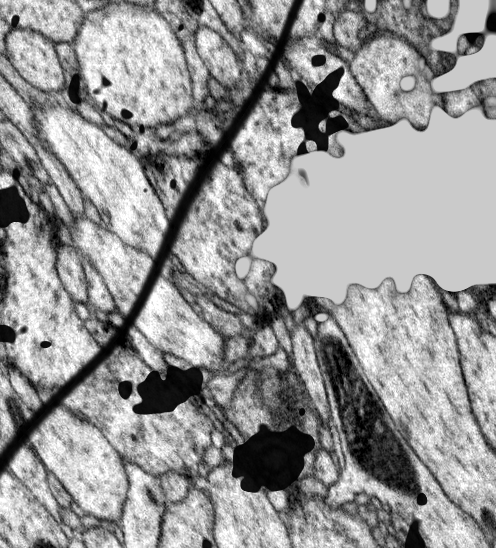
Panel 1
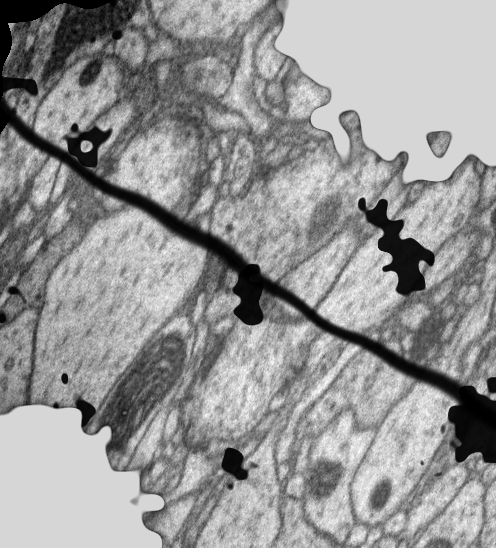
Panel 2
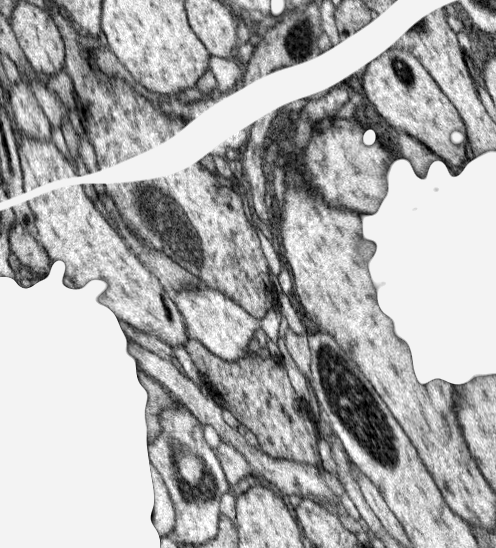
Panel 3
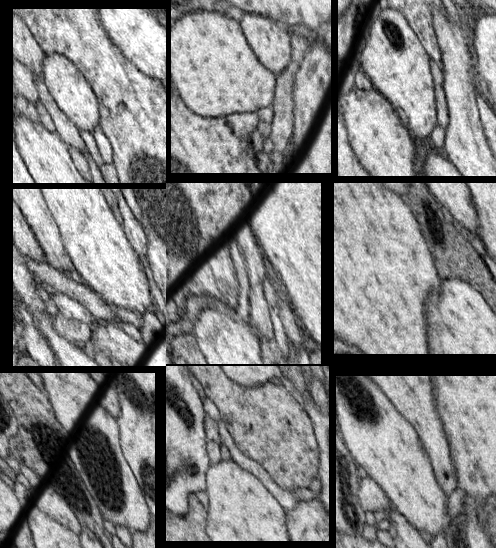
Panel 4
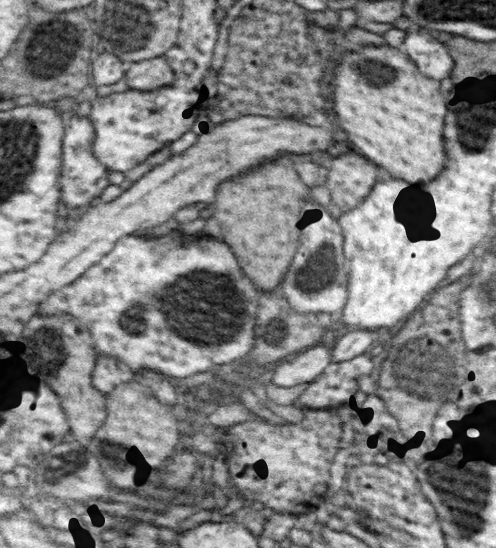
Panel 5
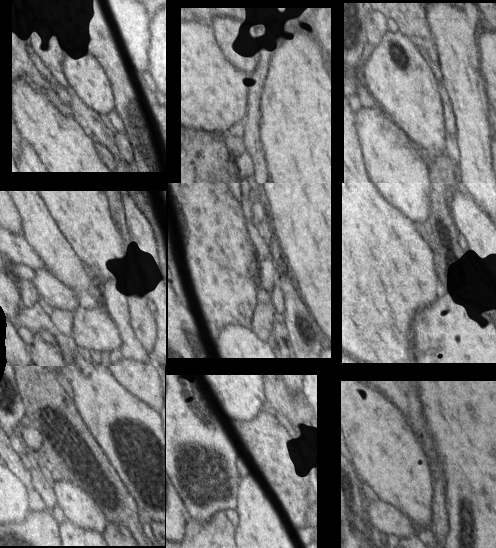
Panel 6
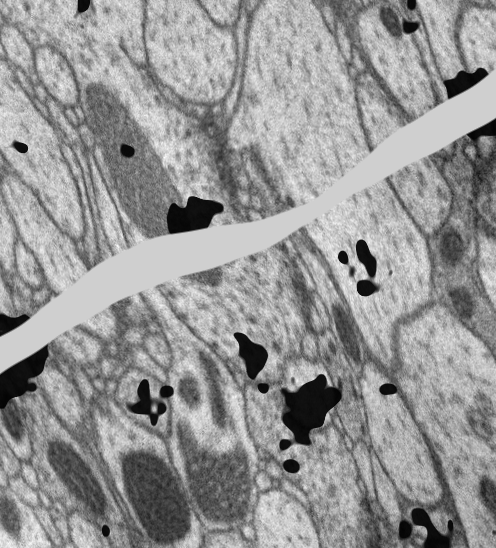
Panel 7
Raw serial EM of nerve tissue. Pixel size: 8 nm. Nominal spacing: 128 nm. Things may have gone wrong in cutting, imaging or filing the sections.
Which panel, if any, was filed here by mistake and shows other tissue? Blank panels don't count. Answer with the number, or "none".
5

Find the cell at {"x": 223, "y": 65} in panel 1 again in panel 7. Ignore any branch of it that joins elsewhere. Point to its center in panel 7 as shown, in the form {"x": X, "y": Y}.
{"x": 225, "y": 1}

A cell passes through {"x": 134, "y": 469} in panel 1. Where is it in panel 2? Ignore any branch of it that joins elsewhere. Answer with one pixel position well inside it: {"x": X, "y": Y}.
{"x": 335, "y": 453}

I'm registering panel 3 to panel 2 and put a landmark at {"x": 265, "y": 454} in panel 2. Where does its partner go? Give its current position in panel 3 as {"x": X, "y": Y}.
{"x": 248, "y": 474}

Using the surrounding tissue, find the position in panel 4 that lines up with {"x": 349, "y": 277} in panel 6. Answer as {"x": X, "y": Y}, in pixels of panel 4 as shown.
{"x": 340, "y": 254}

